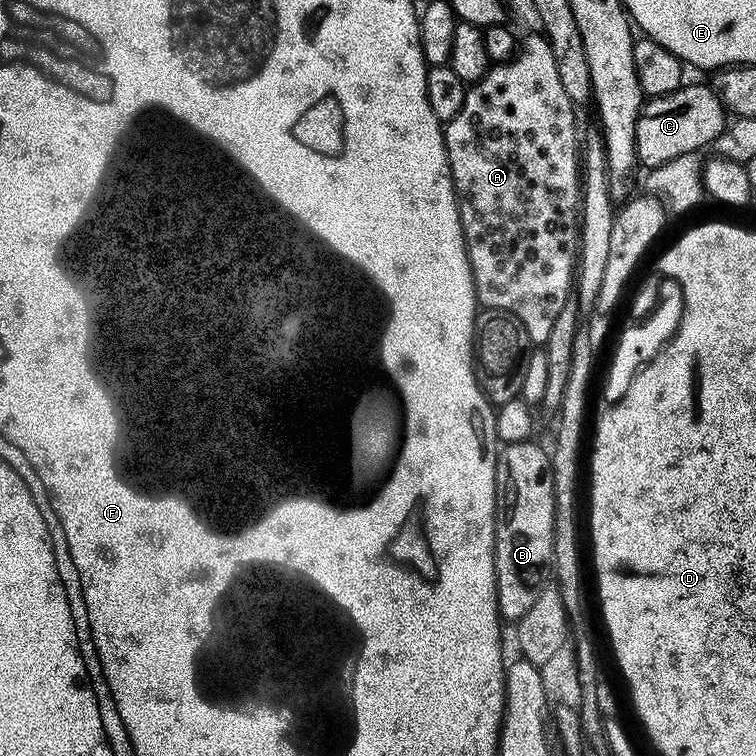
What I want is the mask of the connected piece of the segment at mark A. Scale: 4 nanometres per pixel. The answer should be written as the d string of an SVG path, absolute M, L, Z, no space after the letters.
M543 35L528 36L519 41L518 51L511 60L496 62L488 69L482 79L468 88L462 110L454 114L452 120L443 125L444 145L448 155L448 165L452 171L452 184L456 188L456 199L460 201L460 221L464 245L468 251L470 270L474 278L477 301L485 309L496 308L499 312L510 312L524 323L524 329L533 345L542 346L546 338L550 338L558 314L562 314L562 306L570 299L574 288L574 273L578 265L578 217L580 214L580 194L582 191L582 164L578 159L578 132L576 136L576 112L572 99L562 86L560 64L554 62L554 54L550 50Z

